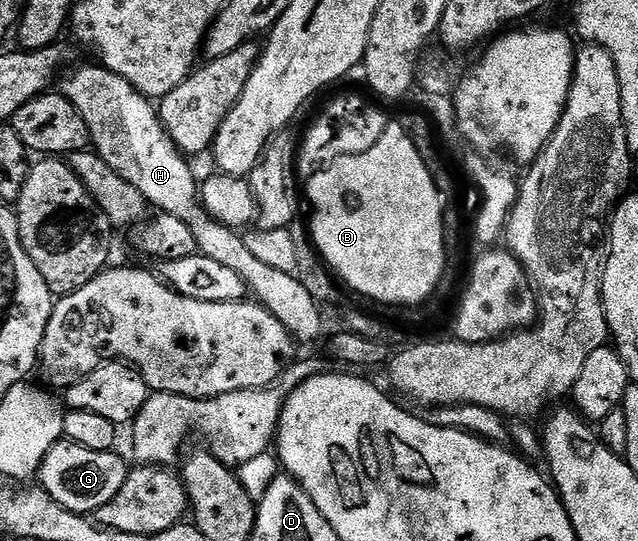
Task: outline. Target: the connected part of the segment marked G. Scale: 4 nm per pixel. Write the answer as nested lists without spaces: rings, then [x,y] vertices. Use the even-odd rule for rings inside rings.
[[[61,439],[54,447],[50,447],[46,459],[40,464],[39,484],[71,513],[94,515],[106,503],[110,503],[118,491],[122,491],[122,483],[126,483],[128,478],[130,465],[118,454],[116,451],[90,451],[90,447]]]

